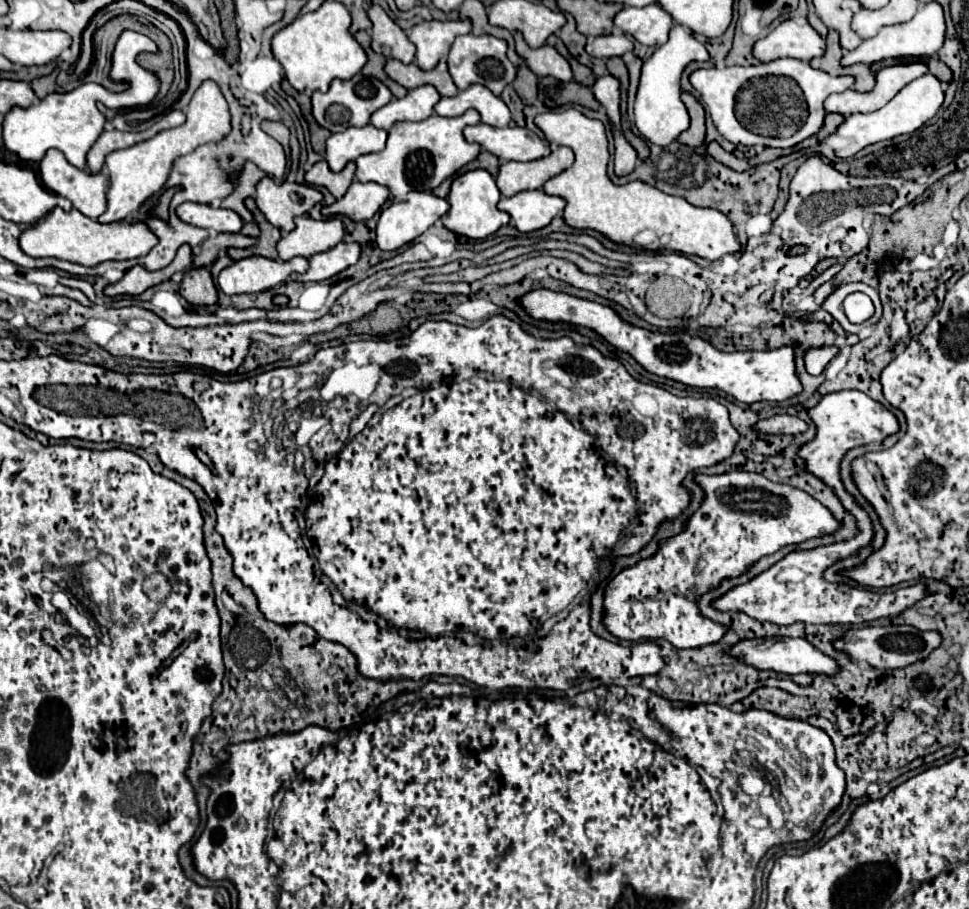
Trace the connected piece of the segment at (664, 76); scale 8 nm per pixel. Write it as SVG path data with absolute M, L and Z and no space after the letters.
M675 25L669 33L669 41L657 47L655 53L645 61L634 104L634 123L645 140L659 147L667 147L689 127L687 109L679 99L681 95L679 79L683 69L691 61L707 61L707 59L709 59L707 49L693 37L693 33L683 25Z

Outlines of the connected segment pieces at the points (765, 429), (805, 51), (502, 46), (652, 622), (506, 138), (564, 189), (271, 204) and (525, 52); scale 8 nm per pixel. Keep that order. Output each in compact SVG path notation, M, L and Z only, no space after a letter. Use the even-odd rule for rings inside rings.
M775 415L771 419L763 419L755 423L755 429L759 433L767 433L767 435L797 435L803 433L807 429L807 423L801 421L799 417L791 417L791 415Z
M793 19L783 21L767 37L753 45L753 55L759 61L773 61L781 57L795 57L801 61L811 61L825 53L825 39L811 25L799 25Z
M461 35L455 39L451 51L449 51L449 59L447 59L447 65L449 65L449 73L455 81L455 85L459 89L467 89L469 85L473 83L479 83L479 85L485 85L493 95L501 95L503 87L513 83L515 75L517 75L517 69L515 65L507 59L505 55L507 51L507 43L497 39L497 37L491 37L491 35Z
M729 471L721 475L695 475L695 481L701 485L705 497L699 509L685 521L683 531L675 537L661 539L653 557L641 559L637 565L617 573L603 591L603 625L621 641L667 639L679 649L693 649L719 641L727 629L707 617L699 617L695 603L699 595L711 587L717 587L721 579L737 577L763 555L771 555L785 545L795 545L811 537L833 533L841 525L827 507L805 491L791 485L773 483L759 473Z
M485 123L465 129L469 143L479 143L483 149L493 153L501 162L533 161L551 153L549 143L537 137L529 129L521 127L491 127Z
M567 109L561 113L541 113L535 117L535 125L543 131L545 139L555 141L557 145L567 145L575 153L575 163L543 185L545 193L557 193L567 201L563 219L573 229L593 229L613 243L639 251L665 249L683 255L697 255L707 261L717 261L723 255L741 249L731 221L721 211L693 207L683 201L683 197L665 195L643 181L615 185L607 175L610 153L601 121L589 119L575 109ZM643 233L651 235L647 243L639 241Z
M263 177L257 183L255 193L255 203L261 209L261 213L267 217L271 225L281 229L283 233L295 229L293 219L305 215L321 199L323 195L311 185L299 185L289 181L277 185L269 177Z
M519 31L513 33L515 37L515 47L517 47L517 55L525 59L527 67L537 75L537 77L555 77L559 81L571 81L573 73L569 63L551 47L551 45L543 45L539 49L531 49L525 41L523 35Z

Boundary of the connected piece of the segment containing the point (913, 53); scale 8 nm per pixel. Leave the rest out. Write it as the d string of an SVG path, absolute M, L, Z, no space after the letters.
M931 1L925 3L911 21L883 27L875 37L865 39L857 49L847 51L841 59L841 65L853 65L853 63L875 63L887 57L931 57L937 55L945 39L945 19L943 19L943 9L939 3Z

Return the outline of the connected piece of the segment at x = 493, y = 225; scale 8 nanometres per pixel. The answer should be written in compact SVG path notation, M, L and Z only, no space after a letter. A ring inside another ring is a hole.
M485 169L467 171L453 179L451 191L447 195L449 211L441 217L441 221L449 231L453 231L457 235L465 235L469 239L485 239L491 233L495 233L499 227L509 223L509 215L497 209L499 197L501 197L501 193L495 185L495 179L489 175L489 171L485 171Z

